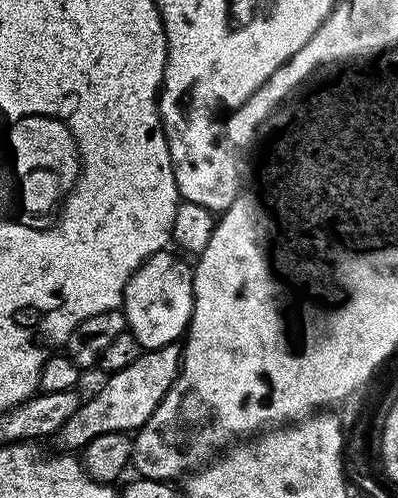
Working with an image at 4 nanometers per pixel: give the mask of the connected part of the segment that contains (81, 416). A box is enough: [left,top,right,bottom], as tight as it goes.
[58,344,181,452]

